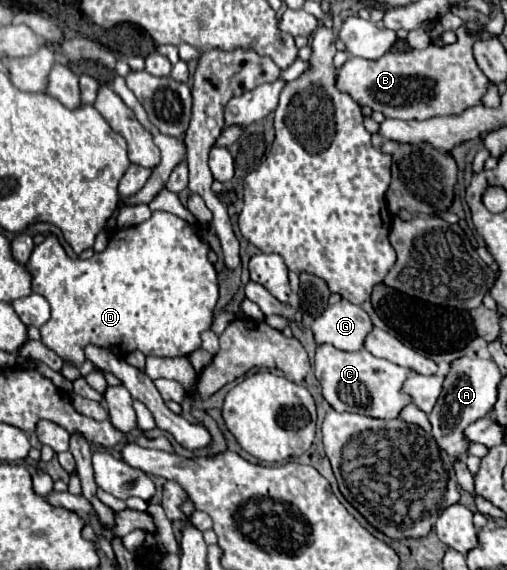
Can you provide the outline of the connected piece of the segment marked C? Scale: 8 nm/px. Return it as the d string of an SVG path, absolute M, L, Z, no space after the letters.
M319 345L315 353L315 377L323 387L323 397L335 411L349 411L375 419L395 419L401 409L411 403L411 397L403 393L403 383L411 369L379 359L367 349L353 353L339 351L333 345Z

